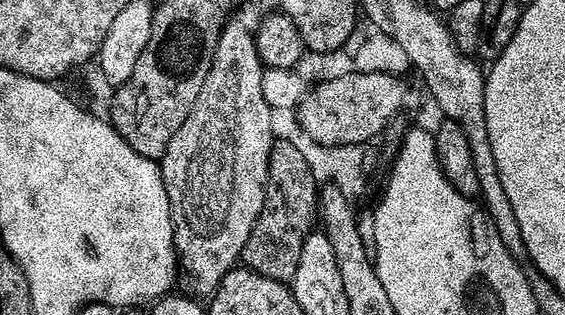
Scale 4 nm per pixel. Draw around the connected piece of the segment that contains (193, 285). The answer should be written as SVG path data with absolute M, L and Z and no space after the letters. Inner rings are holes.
M226 20L221 26L213 62L207 71L207 79L203 79L203 87L199 87L195 107L191 107L187 119L183 119L183 127L179 127L171 143L167 143L167 151L159 162L173 220L173 247L177 250L179 269L183 281L185 277L189 284L188 292L201 299L214 293L223 275L238 264L247 235L251 227L255 227L255 219L259 219L259 211L265 202L269 152L275 140L271 132L270 107L263 99L261 87L263 66L250 26L233 20Z

